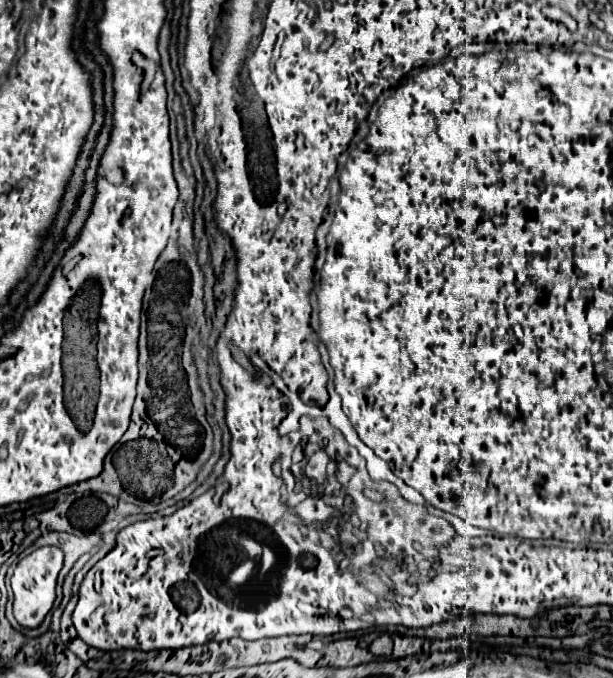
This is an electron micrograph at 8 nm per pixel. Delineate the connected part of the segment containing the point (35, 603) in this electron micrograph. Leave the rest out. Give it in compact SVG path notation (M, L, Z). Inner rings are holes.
M40 547L36 551L32 551L30 555L26 555L14 569L10 585L12 585L12 593L14 593L14 617L22 627L34 629L38 627L44 617L48 615L48 611L54 605L54 587L56 587L56 579L58 573L62 569L64 561L64 553L60 547Z

